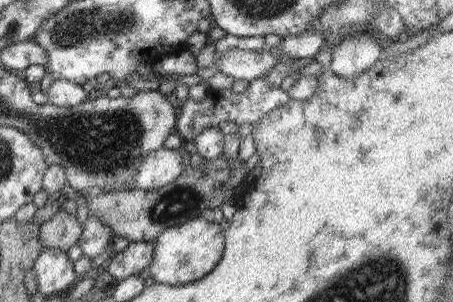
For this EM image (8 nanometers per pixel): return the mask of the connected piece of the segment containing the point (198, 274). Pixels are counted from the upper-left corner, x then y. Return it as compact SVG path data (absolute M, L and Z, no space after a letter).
M204 218L193 219L176 227L165 229L154 242L152 262L148 267L154 283L180 286L206 276L222 258L225 235L222 226Z

